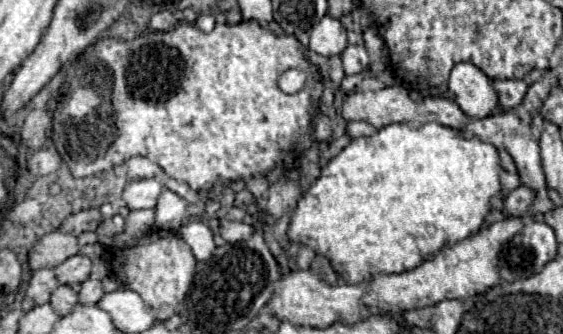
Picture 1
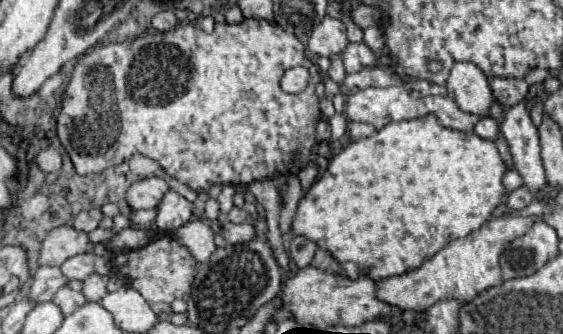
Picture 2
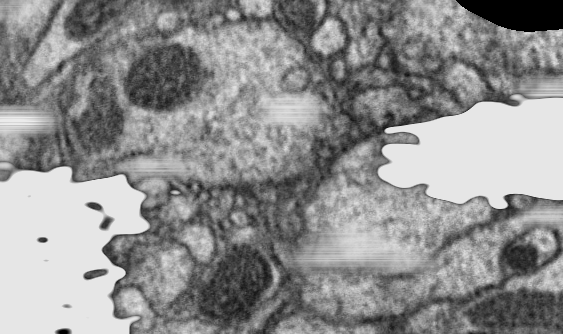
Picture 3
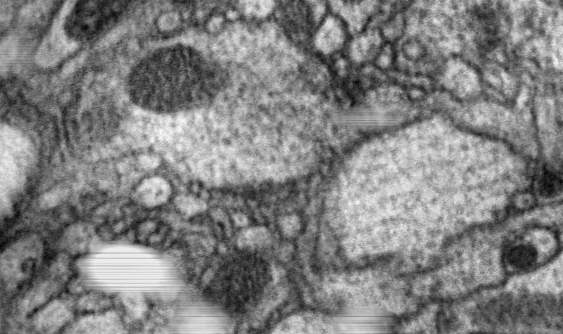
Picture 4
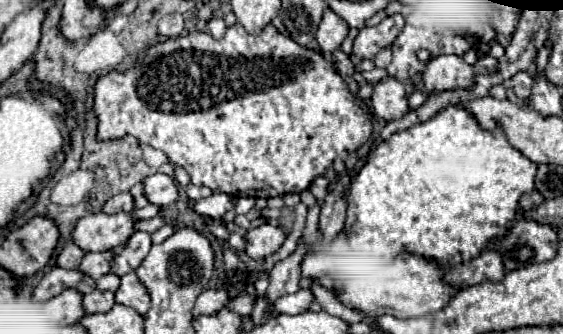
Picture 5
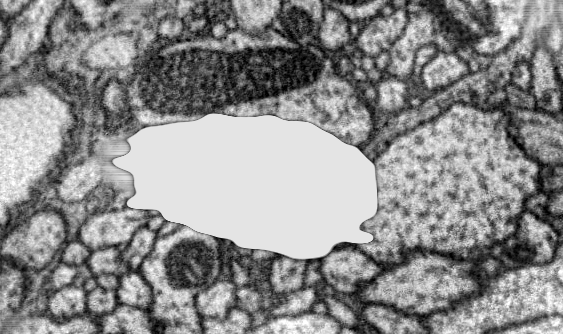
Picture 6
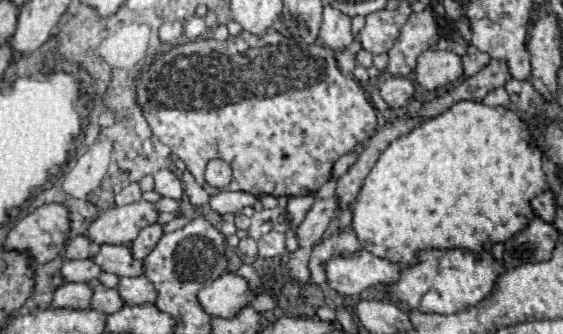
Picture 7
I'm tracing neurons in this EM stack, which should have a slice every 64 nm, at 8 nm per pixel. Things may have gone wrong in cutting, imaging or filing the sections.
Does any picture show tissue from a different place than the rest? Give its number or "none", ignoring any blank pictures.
none

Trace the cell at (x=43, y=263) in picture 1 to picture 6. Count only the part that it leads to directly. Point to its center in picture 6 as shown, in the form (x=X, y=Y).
(x=104, y=230)

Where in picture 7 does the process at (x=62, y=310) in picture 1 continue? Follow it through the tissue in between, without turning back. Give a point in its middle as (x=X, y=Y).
(x=106, y=301)

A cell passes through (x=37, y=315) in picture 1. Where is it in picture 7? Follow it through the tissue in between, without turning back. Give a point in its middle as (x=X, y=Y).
(x=72, y=296)

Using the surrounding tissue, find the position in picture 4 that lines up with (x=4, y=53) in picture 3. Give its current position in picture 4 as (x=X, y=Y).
(x=4, y=53)

